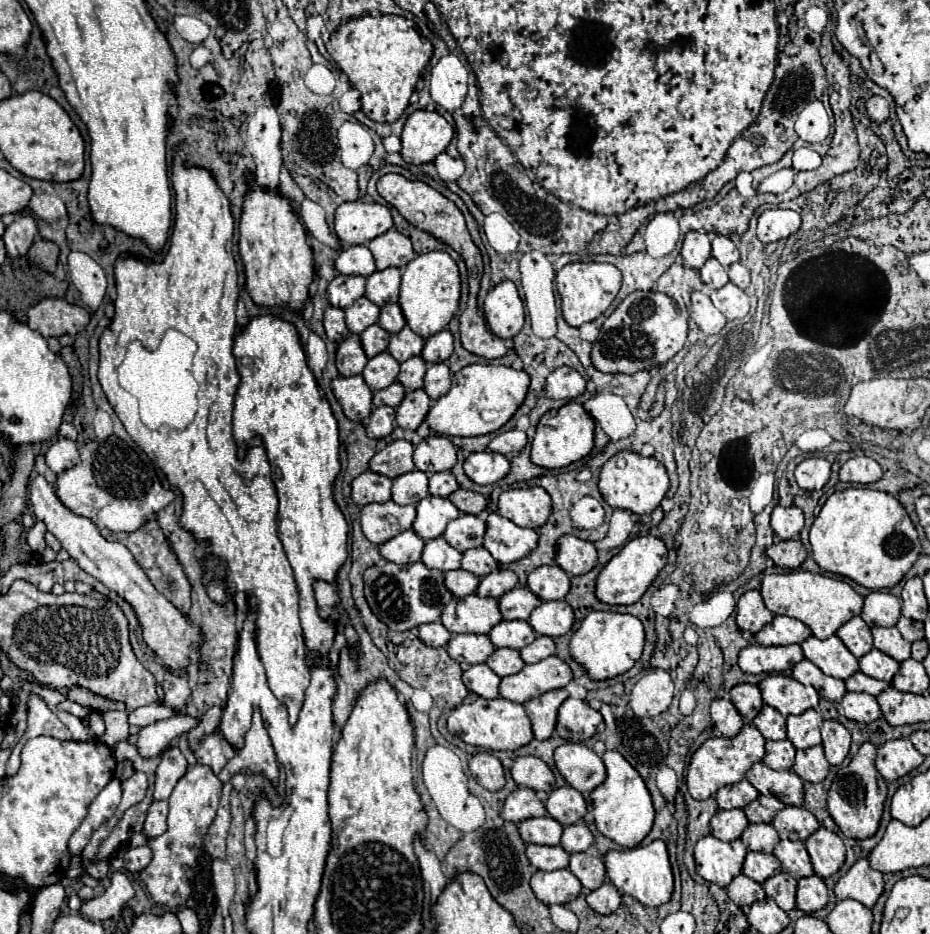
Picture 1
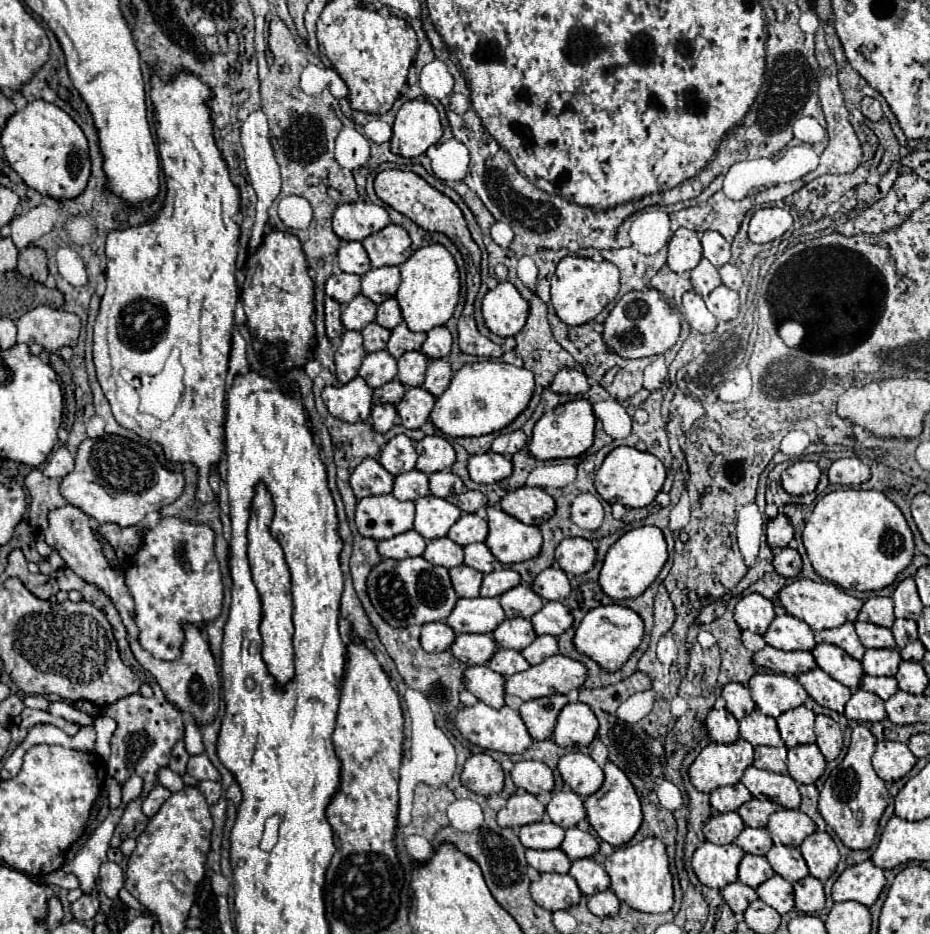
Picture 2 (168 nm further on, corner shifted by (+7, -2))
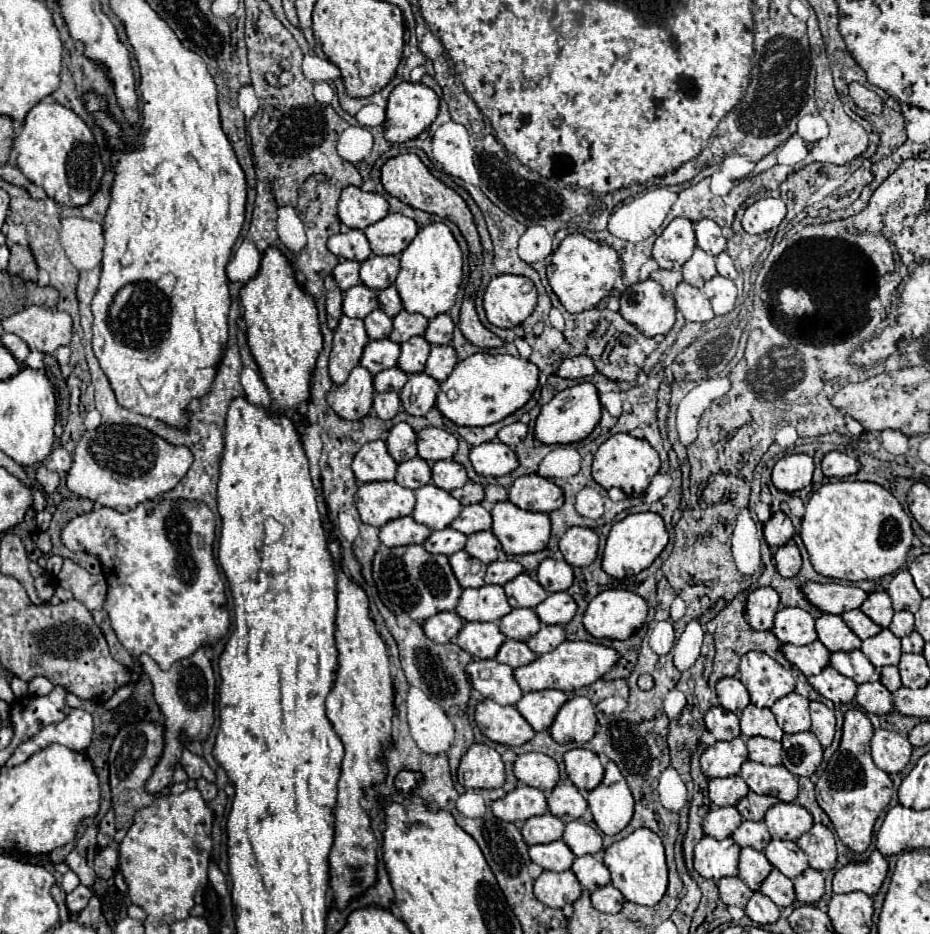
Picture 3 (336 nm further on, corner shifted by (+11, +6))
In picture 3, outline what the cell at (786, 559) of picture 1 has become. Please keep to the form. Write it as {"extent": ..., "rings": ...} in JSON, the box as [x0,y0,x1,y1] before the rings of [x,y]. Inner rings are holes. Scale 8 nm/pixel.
{"extent":[773,543,801,577],"rings":[[[785,543],[785,545],[777,547],[773,557],[775,557],[777,571],[783,577],[793,577],[801,569],[801,555],[799,555],[799,549],[795,543]]]}

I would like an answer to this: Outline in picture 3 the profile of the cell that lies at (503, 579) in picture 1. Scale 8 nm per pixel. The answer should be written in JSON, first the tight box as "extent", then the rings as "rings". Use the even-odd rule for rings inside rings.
{"extent":[485,559,523,585],"rings":[[[509,559],[507,561],[493,561],[487,567],[485,583],[487,585],[505,585],[507,581],[515,579],[519,573],[523,573],[523,569],[515,561],[509,561]]]}

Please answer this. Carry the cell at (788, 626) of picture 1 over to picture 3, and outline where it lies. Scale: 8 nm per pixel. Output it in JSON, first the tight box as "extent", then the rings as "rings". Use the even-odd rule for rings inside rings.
{"extent":[771,607,817,645],"rings":[[[799,607],[779,609],[771,631],[781,643],[791,643],[791,645],[809,645],[817,639],[815,619]]]}

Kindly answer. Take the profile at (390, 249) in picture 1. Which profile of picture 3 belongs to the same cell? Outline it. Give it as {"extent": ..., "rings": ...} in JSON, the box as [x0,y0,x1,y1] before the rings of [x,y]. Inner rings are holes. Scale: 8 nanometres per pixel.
{"extent":[365,213,417,255],"rings":[[[389,213],[385,219],[369,225],[365,235],[375,255],[399,255],[417,235],[417,225],[405,215]]]}

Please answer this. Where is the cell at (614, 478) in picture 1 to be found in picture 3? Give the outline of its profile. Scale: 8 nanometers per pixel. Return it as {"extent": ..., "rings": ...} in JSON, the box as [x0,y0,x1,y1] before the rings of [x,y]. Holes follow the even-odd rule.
{"extent":[593,433,659,495],"rings":[[[617,433],[609,437],[595,453],[593,459],[593,479],[603,487],[611,489],[617,487],[627,495],[641,495],[649,487],[653,475],[659,471],[659,455],[657,451],[645,441],[645,439],[635,439],[627,433]]]}

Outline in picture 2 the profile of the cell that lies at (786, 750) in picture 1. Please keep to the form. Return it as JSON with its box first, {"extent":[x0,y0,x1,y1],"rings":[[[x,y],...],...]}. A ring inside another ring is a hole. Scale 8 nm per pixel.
{"extent":[755,747,787,773],"rings":[[[755,747],[755,761],[757,769],[773,771],[773,773],[787,773],[787,747]]]}

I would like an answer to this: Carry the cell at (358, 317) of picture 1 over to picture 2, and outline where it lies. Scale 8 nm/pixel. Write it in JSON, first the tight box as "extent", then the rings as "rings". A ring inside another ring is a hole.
{"extent":[341,295,377,331],"rings":[[[357,295],[347,307],[343,307],[341,321],[345,329],[361,331],[365,325],[375,321],[375,313],[377,313],[377,305],[365,295]]]}

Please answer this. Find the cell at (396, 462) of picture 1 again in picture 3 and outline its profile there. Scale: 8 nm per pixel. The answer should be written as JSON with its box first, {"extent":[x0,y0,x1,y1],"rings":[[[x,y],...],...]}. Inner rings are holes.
{"extent":[387,423,417,463],"rings":[[[397,423],[391,431],[389,431],[389,437],[387,437],[387,449],[389,449],[389,455],[397,461],[397,463],[403,463],[407,459],[413,459],[417,457],[417,435],[415,431],[407,425],[407,423]]]}

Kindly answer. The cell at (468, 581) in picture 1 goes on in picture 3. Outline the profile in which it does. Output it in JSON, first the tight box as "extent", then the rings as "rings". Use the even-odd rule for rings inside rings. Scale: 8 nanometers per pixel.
{"extent":[449,551,487,589],"rings":[[[459,551],[459,553],[451,555],[449,563],[451,563],[453,573],[455,573],[455,577],[457,577],[457,581],[463,589],[483,585],[483,575],[485,575],[485,569],[487,569],[485,563],[473,559],[465,551]]]}

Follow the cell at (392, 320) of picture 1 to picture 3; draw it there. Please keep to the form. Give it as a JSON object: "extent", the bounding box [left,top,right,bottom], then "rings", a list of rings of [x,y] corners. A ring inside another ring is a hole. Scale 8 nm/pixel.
{"extent":[377,285,403,317],"rings":[[[393,285],[387,287],[387,289],[383,289],[383,291],[379,291],[377,295],[379,295],[379,309],[381,309],[385,315],[395,317],[395,315],[403,309],[401,297],[399,297],[399,293],[397,293],[397,289],[395,289]]]}

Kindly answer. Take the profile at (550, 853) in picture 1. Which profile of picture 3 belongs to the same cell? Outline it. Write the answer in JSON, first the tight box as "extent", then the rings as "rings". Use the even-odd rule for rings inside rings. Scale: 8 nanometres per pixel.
{"extent":[529,839,575,871],"rings":[[[561,839],[545,845],[531,845],[529,857],[531,861],[535,861],[539,867],[547,871],[567,871],[575,861],[575,855]]]}

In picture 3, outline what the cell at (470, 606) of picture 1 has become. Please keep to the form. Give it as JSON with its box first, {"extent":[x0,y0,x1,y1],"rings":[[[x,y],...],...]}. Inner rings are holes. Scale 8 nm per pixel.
{"extent":[455,585,511,621],"rings":[[[501,585],[463,589],[455,613],[463,621],[499,621],[511,611]]]}

